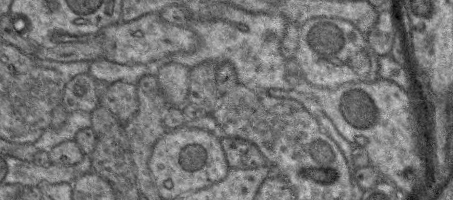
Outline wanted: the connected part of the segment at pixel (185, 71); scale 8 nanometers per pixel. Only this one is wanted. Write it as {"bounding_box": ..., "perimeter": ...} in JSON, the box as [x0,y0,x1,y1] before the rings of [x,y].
{"bounding_box":[157,63,190,107],"perimeter":[[[179,63],[163,65],[157,75],[157,82],[171,107],[183,107],[187,103],[190,69]]]}

